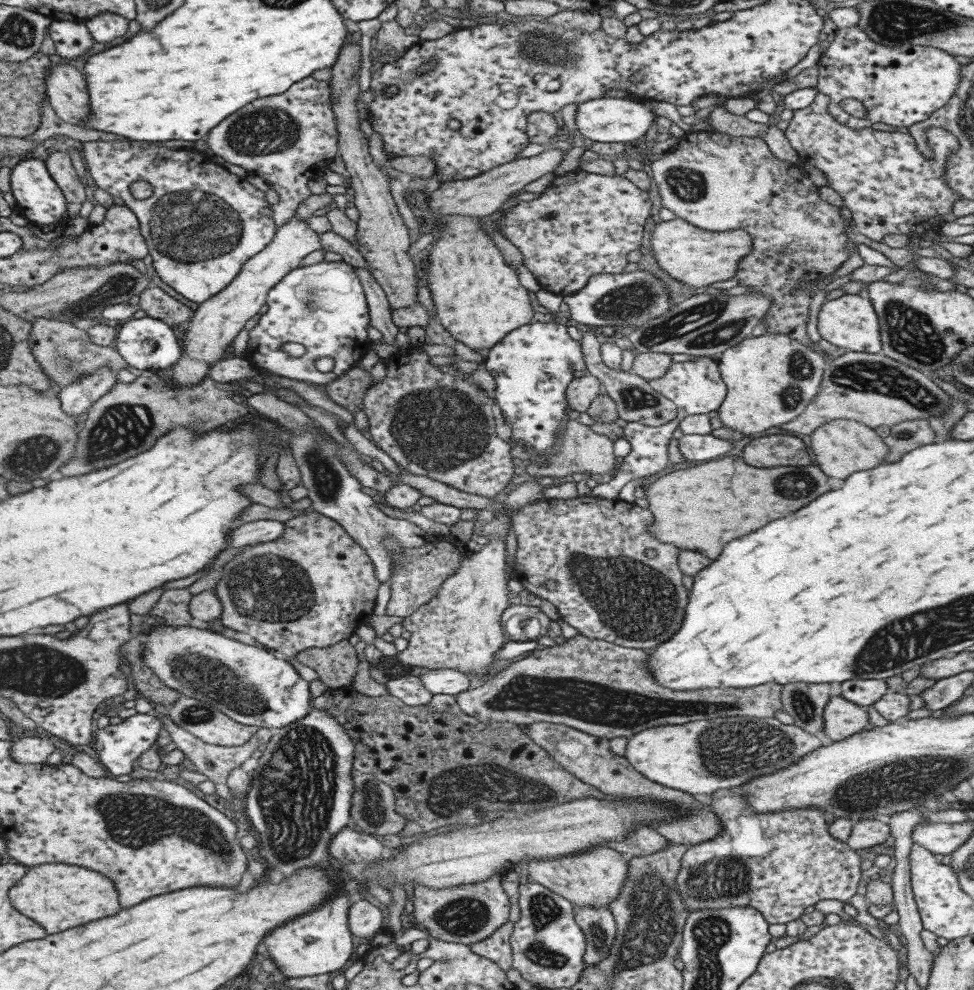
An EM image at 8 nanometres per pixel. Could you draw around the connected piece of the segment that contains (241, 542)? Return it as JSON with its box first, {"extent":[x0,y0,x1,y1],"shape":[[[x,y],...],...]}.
{"extent":[231,520,284,548],"shape":[[[257,520],[244,523],[231,532],[231,546],[241,548],[258,542],[269,542],[284,533],[284,524],[275,520]]]}

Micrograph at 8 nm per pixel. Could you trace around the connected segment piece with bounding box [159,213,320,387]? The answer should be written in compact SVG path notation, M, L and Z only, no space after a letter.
M293 217L276 228L275 235L260 252L249 257L248 263L240 269L240 273L223 291L213 295L211 299L199 303L185 324L185 336L182 347L182 359L173 366L160 370L164 380L177 384L177 387L189 387L208 376L208 370L225 352L237 332L243 328L247 320L254 321L259 308L265 302L268 290L277 284L287 273L300 267L300 260L307 254L320 250L319 235L308 229L306 220Z

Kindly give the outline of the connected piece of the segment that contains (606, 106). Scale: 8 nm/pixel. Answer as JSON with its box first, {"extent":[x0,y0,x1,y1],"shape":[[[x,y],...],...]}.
{"extent":[575,97,653,143],"shape":[[[601,97],[578,104],[575,111],[575,128],[583,137],[595,142],[622,143],[642,140],[653,123],[653,115],[645,104],[633,97]]]}

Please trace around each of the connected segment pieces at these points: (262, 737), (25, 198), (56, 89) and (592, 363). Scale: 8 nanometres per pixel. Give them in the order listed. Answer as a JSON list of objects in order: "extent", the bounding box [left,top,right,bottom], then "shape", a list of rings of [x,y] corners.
[{"extent":[151,710,274,812],"shape":[[[152,710],[151,714],[163,722],[164,728],[169,732],[177,749],[183,752],[184,757],[192,762],[199,773],[203,774],[207,780],[210,780],[214,784],[215,794],[227,800],[226,802],[230,805],[230,810],[233,810],[233,812],[243,812],[244,799],[241,796],[230,796],[229,789],[226,785],[227,775],[236,766],[240,766],[246,758],[249,758],[250,755],[257,750],[257,747],[267,744],[274,734],[274,731],[268,728],[258,728],[257,733],[253,734],[253,737],[249,738],[243,745],[215,746],[213,744],[203,743],[201,740],[195,738],[195,736],[189,734],[189,732],[185,732],[184,728],[181,728],[175,723],[169,715],[165,716],[165,714],[159,714],[157,710],[155,710],[155,712]]]},{"extent":[11,156,69,226],"shape":[[[27,156],[19,161],[11,172],[12,194],[16,200],[16,209],[29,221],[37,226],[59,224],[61,220],[69,220],[68,201],[58,182],[51,176],[46,161]]]},{"extent":[48,63,91,125],"shape":[[[59,63],[48,74],[48,98],[57,116],[65,122],[79,125],[91,116],[87,82],[81,70]]]},{"extent":[579,332,676,426],"shape":[[[582,332],[579,341],[583,364],[589,374],[593,375],[602,384],[606,395],[614,400],[618,417],[626,422],[637,422],[643,425],[657,426],[669,422],[676,415],[676,406],[672,400],[655,392],[651,384],[640,376],[607,368],[600,357],[600,344],[593,333]]]}]

